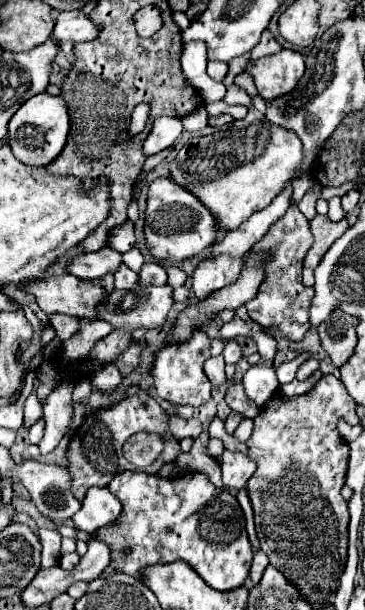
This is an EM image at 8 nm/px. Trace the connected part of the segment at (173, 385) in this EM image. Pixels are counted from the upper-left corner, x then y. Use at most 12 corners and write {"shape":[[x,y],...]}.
{"shape":[[195,329],[187,341],[155,351],[157,395],[201,407],[211,399],[203,373],[211,339]]}

